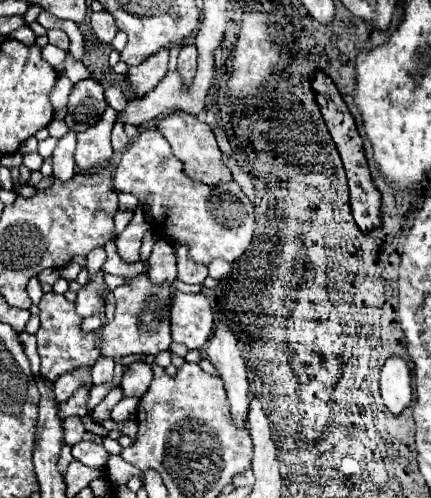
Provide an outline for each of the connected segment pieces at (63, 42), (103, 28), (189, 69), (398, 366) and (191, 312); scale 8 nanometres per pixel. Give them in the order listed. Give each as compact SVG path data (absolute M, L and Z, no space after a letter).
M48 30L48 42L62 50L68 50L68 44L70 44L66 32L60 32L60 30Z
M102 10L102 12L92 12L92 16L90 16L90 26L92 26L92 30L94 30L94 34L98 36L100 42L110 42L110 40L116 36L116 32L118 32L112 14L106 12L106 10Z
M186 44L182 46L180 50L180 56L178 56L178 72L180 76L184 78L186 84L192 82L192 76L196 74L196 46L194 44Z
M392 356L386 360L380 378L380 394L386 408L396 416L402 414L402 410L412 402L410 370L402 358Z
M174 290L172 296L172 340L186 344L190 350L200 350L212 334L212 308L206 296L184 294Z

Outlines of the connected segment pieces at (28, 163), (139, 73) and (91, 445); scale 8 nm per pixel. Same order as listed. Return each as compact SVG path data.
M38 152L24 154L22 158L24 158L24 162L22 162L22 164L24 164L28 170L32 170L32 172L34 172L34 170L40 170L40 166L42 166L42 162L44 162L44 158L42 158Z
M160 50L152 54L144 64L138 64L128 70L128 82L136 96L144 96L146 92L154 90L156 84L168 72L168 50Z
M82 440L80 444L72 446L72 456L74 456L74 460L82 462L84 466L96 468L100 472L104 472L108 468L108 458L110 458L110 454L104 450L104 446L96 444L92 440Z

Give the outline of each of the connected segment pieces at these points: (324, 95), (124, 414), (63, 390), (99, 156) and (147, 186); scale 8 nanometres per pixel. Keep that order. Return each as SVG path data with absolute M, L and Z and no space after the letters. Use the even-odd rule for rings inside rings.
M316 72L314 74L314 80L312 80L312 90L314 94L320 98L318 100L318 106L322 110L322 116L324 116L324 122L332 134L332 140L342 156L342 162L344 162L344 168L346 168L346 176L348 176L348 186L350 186L350 208L352 208L352 216L354 216L354 222L356 226L368 234L376 228L382 226L382 218L380 218L380 192L378 188L374 186L372 182L372 176L370 176L370 170L368 170L368 162L366 162L366 156L364 156L364 148L362 148L362 138L358 134L358 128L356 128L356 122L348 110L348 106L344 104L342 100L342 94L338 92L338 88L334 86L334 82L324 74L324 72Z
M124 398L122 402L118 402L114 406L114 410L110 412L110 420L114 422L124 422L134 410L136 410L136 404L138 404L138 398Z
M80 368L80 372L72 372L68 376L60 376L60 380L56 380L54 384L54 394L56 394L56 402L64 402L68 400L76 388L80 386L92 386L92 378L90 378L90 370L88 368Z
M106 108L104 116L88 128L86 132L76 134L78 148L76 148L76 166L82 170L94 170L98 166L104 166L112 158L112 146L110 146L110 130L116 122L118 112L114 108Z
M142 130L134 144L124 152L116 176L114 186L118 192L130 192L138 200L148 202L152 208L154 228L160 230L160 236L168 236L172 240L184 242L190 248L190 258L202 264L208 264L208 258L224 258L226 262L252 262L256 256L256 236L260 236L260 208L252 206L248 196L236 182L218 184L216 188L208 188L202 182L196 182L186 176L182 162L170 154L170 146L158 130Z

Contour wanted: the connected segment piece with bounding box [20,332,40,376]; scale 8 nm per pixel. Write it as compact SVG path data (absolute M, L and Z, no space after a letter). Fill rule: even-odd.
M20 332L20 344L24 346L26 356L32 364L32 372L38 376L40 374L40 356L38 356L38 350L36 350L36 336L28 334L28 332Z

